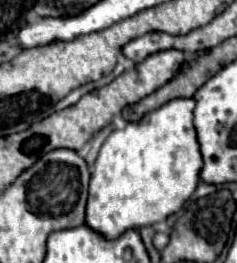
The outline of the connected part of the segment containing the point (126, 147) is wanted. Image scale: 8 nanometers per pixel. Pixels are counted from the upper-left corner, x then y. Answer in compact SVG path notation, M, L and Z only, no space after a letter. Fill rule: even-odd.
M193 97L173 99L125 129L113 131L103 143L93 167L87 203L87 225L107 239L127 229L153 225L177 213L201 181L201 147L193 129Z

